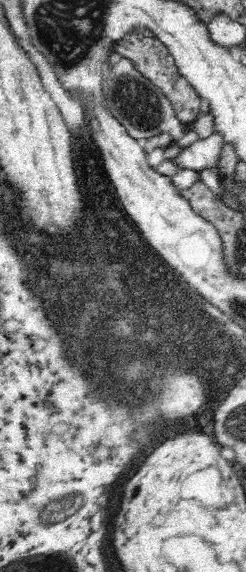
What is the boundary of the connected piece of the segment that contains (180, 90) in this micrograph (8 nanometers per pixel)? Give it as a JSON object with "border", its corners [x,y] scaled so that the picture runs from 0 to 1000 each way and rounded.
{"border":[[[573,54],[520,61],[520,66],[472,75],[463,84],[467,100],[516,103],[541,119],[602,138],[602,143],[650,156],[650,159],[687,173],[699,182],[711,203],[732,213],[789,213],[813,201],[813,177],[821,168],[805,157],[780,150],[760,138],[728,128],[711,101],[699,100],[687,87],[634,66],[593,65]]]}

